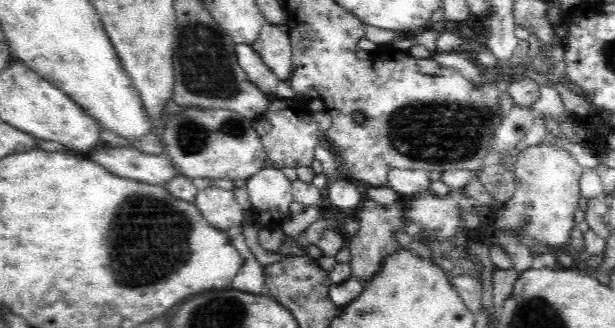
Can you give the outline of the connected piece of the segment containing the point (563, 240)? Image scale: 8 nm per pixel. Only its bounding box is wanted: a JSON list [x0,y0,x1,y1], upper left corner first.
[489,134,585,250]

